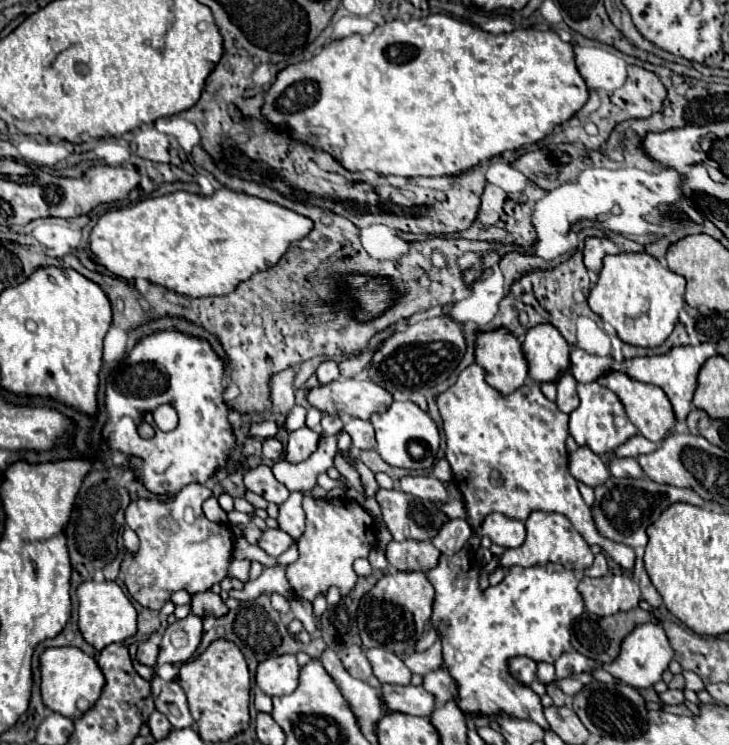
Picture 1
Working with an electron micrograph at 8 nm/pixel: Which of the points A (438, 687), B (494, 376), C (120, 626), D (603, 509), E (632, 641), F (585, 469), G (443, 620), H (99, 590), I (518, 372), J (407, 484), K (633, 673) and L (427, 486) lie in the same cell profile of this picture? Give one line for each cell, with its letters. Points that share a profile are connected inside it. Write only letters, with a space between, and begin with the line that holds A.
A
B I
C H
D
E K
F
G
J L

